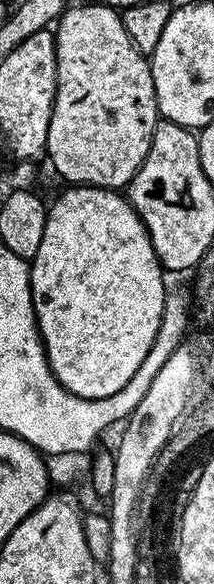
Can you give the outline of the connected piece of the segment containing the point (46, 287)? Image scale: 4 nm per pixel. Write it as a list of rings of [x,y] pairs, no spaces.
[[[80,184],[70,185],[69,190],[65,190],[57,199],[53,206],[48,207],[45,216],[45,227],[43,228],[43,241],[39,244],[39,252],[31,260],[29,271],[29,283],[33,289],[33,307],[37,313],[37,328],[41,332],[41,342],[45,345],[45,354],[49,357],[49,367],[53,370],[53,375],[58,378],[63,385],[81,398],[106,398],[123,388],[135,372],[139,372],[139,364],[151,352],[151,344],[159,332],[159,324],[163,316],[163,304],[165,303],[165,283],[166,275],[163,267],[157,258],[155,248],[149,239],[149,233],[141,218],[137,214],[136,208],[124,193],[107,190],[103,186],[82,186]]]

